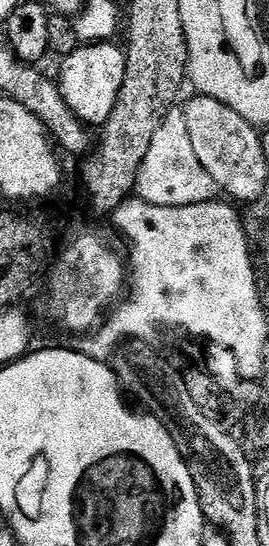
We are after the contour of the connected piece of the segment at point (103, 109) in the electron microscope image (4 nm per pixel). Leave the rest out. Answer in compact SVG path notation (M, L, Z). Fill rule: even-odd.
M113 42L86 43L78 46L60 61L61 73L55 76L57 87L63 94L63 102L86 126L100 126L111 118L115 98L119 98L119 86L123 86L125 73L125 48L116 48Z

